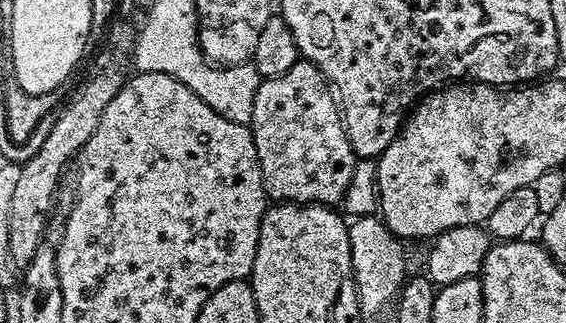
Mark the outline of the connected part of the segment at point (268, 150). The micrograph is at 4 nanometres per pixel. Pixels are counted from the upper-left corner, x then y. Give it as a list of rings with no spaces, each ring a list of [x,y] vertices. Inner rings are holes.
[[[299,61],[292,65],[292,69],[288,69],[288,73],[271,79],[263,78],[258,84],[248,126],[254,132],[264,190],[271,200],[327,205],[343,202],[352,181],[356,156],[346,136],[346,126],[342,124],[342,112],[335,92],[316,64]]]

